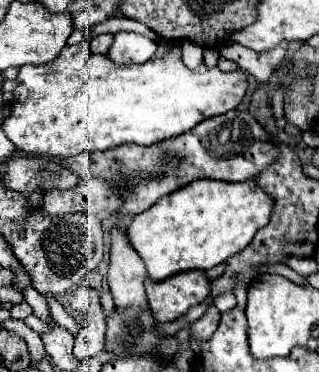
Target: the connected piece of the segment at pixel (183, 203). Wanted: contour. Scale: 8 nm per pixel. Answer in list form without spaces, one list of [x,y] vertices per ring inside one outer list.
[[[196,180],[170,196],[164,196],[150,210],[136,214],[128,228],[126,238],[146,264],[148,278],[162,282],[184,270],[210,270],[222,264],[226,258],[242,252],[254,238],[254,234],[264,228],[270,220],[274,202],[258,186],[250,182],[218,182],[218,180]]]

